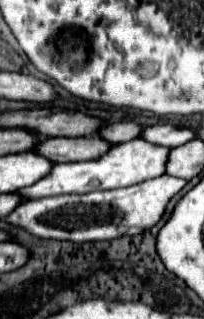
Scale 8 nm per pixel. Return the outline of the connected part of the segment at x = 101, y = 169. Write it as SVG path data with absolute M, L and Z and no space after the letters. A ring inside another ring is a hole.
M142 138L130 140L124 144L112 146L112 150L98 160L54 164L50 176L38 180L38 184L34 184L30 188L22 188L18 194L26 196L30 200L36 200L36 198L46 198L46 196L54 196L54 194L86 194L92 190L114 190L114 188L134 186L138 182L162 176L166 172L168 154L170 154L168 146L158 146L158 144L146 142Z

